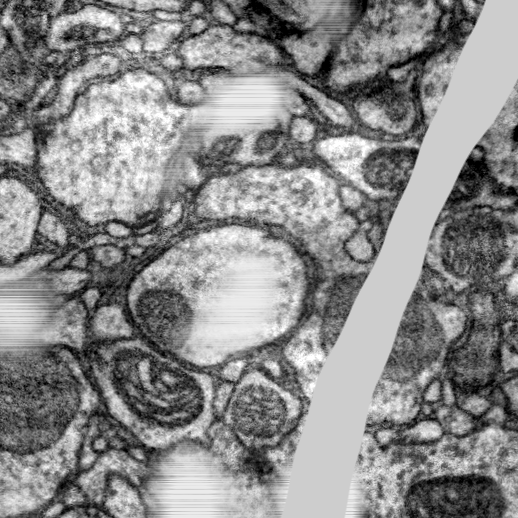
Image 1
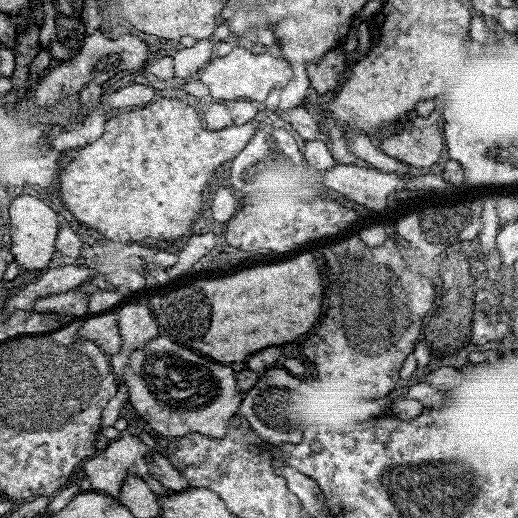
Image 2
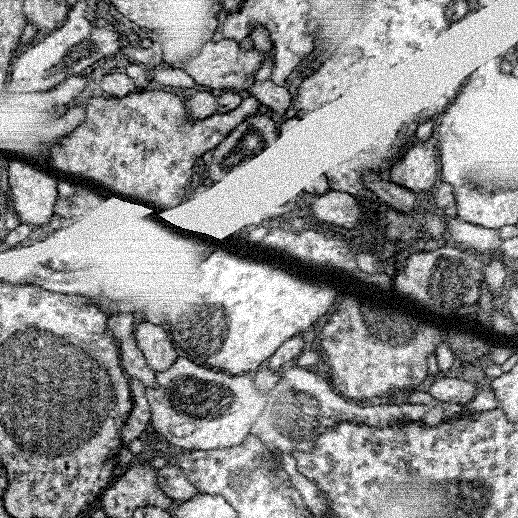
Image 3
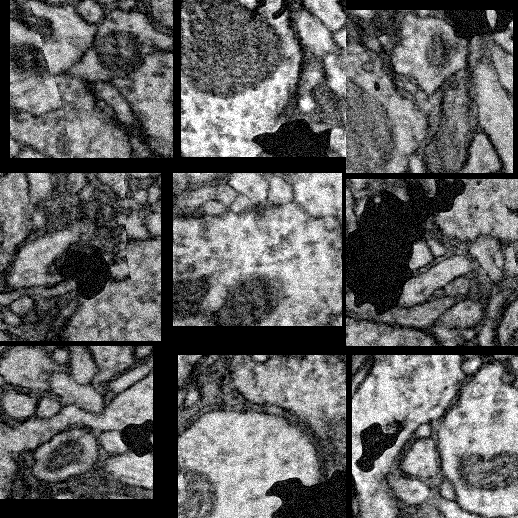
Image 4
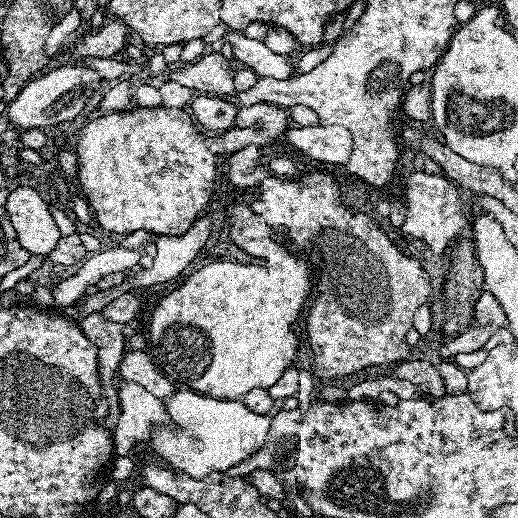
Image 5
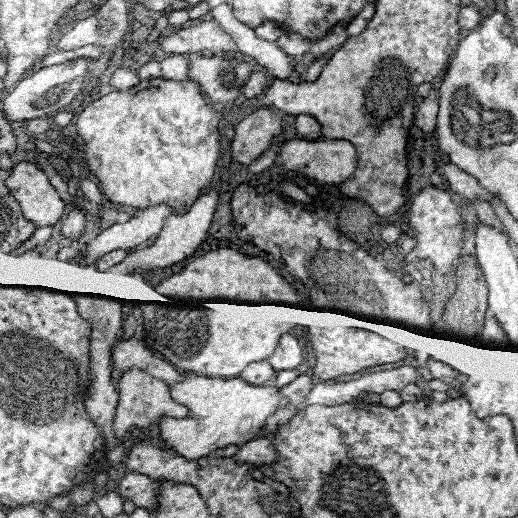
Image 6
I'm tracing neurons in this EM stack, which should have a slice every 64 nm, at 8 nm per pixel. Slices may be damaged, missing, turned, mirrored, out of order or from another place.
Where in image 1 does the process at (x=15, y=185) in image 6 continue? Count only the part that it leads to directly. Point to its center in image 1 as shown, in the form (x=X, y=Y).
(x=18, y=209)

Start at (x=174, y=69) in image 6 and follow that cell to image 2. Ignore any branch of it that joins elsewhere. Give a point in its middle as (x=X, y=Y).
(x=196, y=88)

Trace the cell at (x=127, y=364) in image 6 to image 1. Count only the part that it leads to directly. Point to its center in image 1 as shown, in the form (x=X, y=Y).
(x=110, y=323)

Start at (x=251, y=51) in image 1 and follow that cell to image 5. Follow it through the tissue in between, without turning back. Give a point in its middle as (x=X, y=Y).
(x=212, y=74)

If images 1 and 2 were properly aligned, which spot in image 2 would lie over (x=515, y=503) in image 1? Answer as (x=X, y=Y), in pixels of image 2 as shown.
(x=498, y=485)

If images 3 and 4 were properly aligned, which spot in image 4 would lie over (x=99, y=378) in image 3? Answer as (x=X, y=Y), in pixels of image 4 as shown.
(x=270, y=35)

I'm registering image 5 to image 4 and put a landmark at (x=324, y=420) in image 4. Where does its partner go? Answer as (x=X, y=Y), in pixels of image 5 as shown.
(x=320, y=237)

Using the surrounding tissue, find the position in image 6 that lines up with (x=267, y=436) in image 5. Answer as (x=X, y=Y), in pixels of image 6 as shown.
(x=264, y=408)

